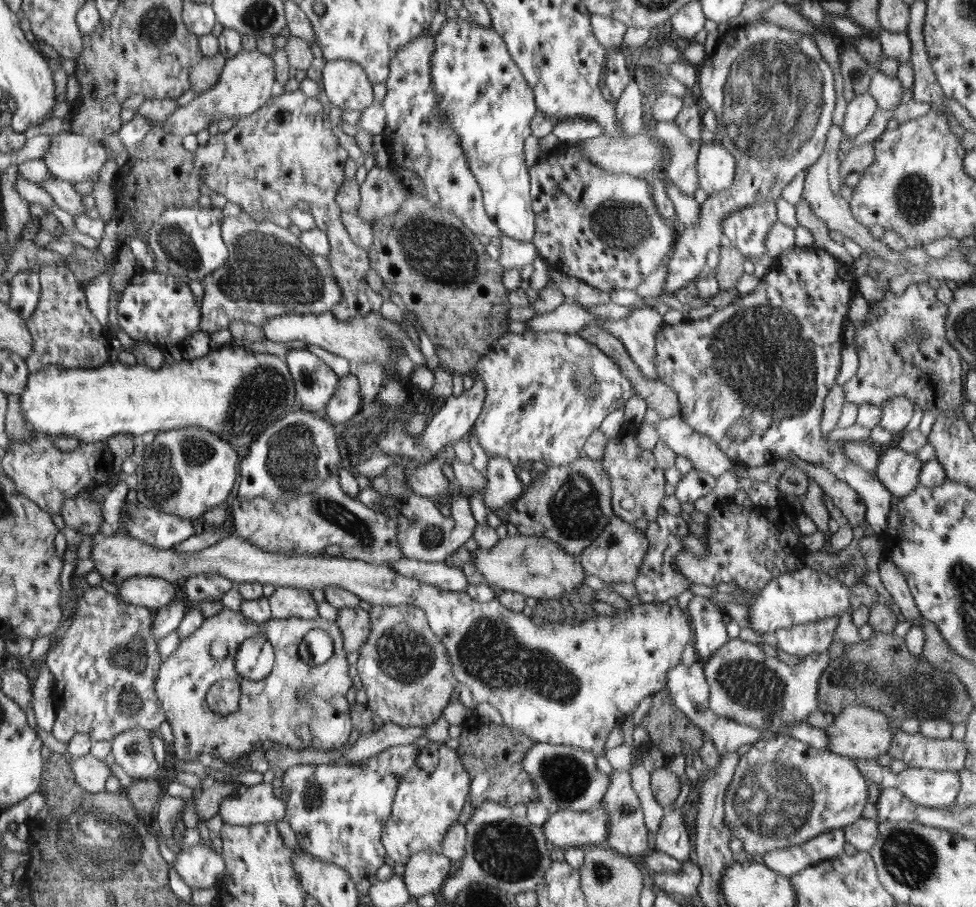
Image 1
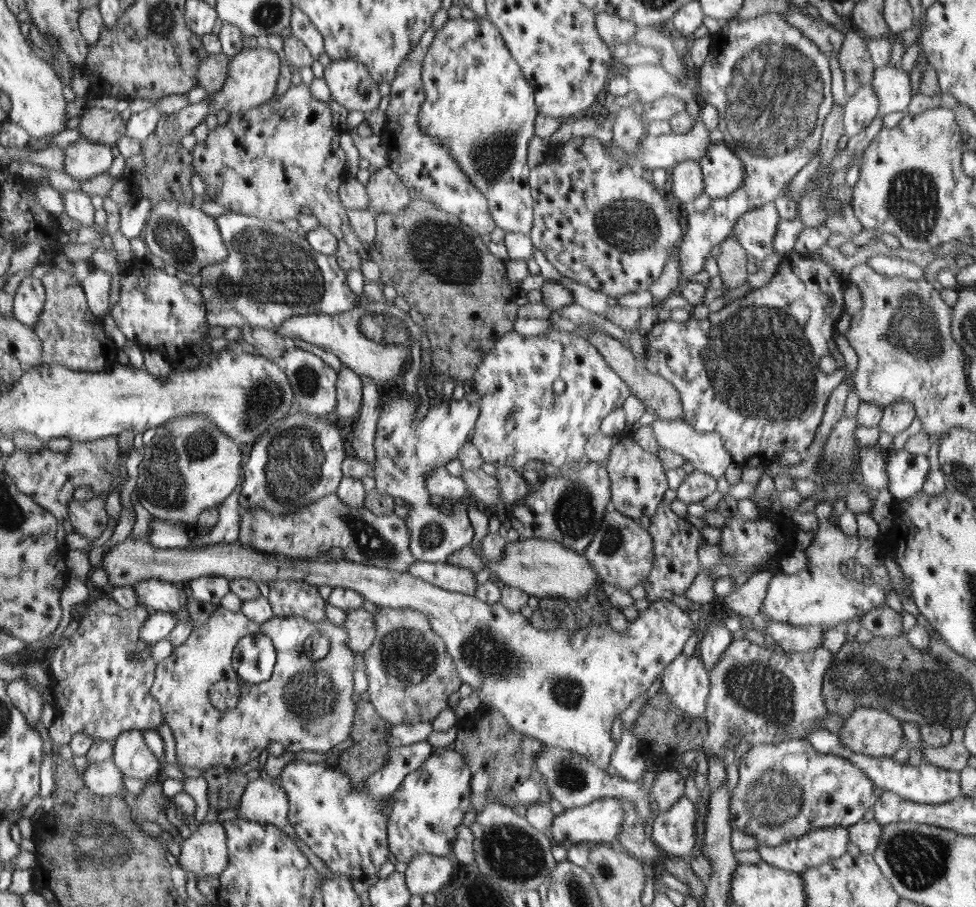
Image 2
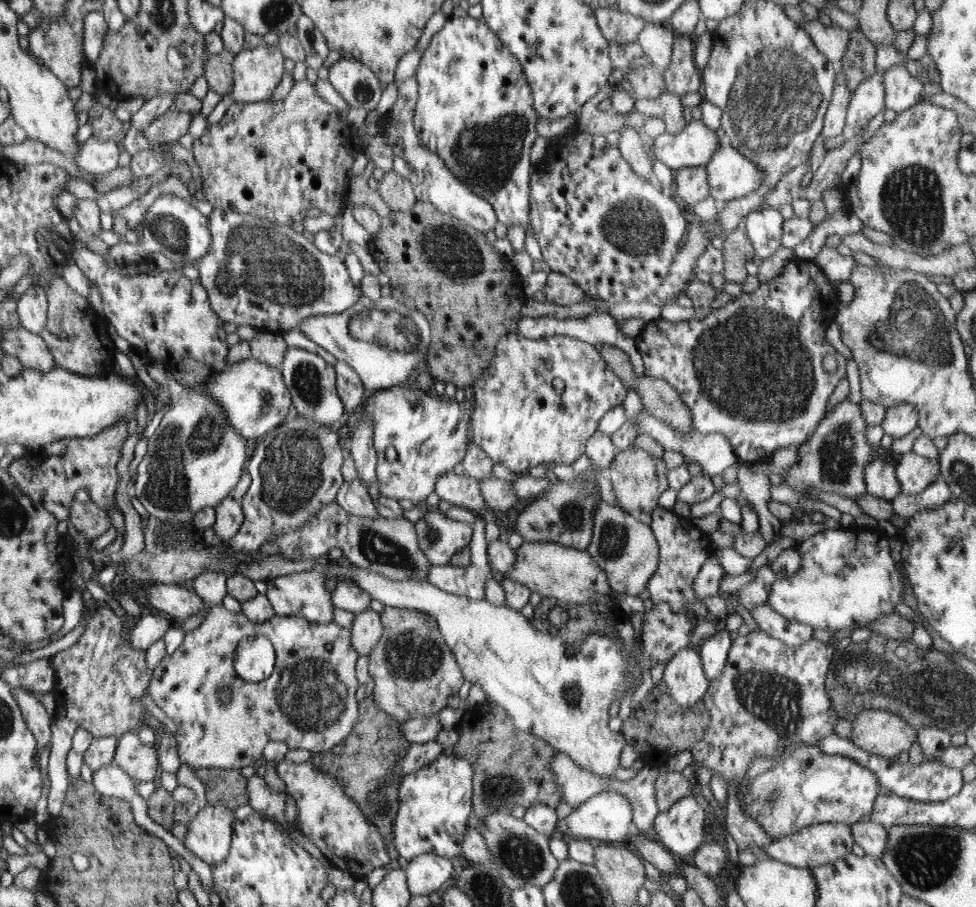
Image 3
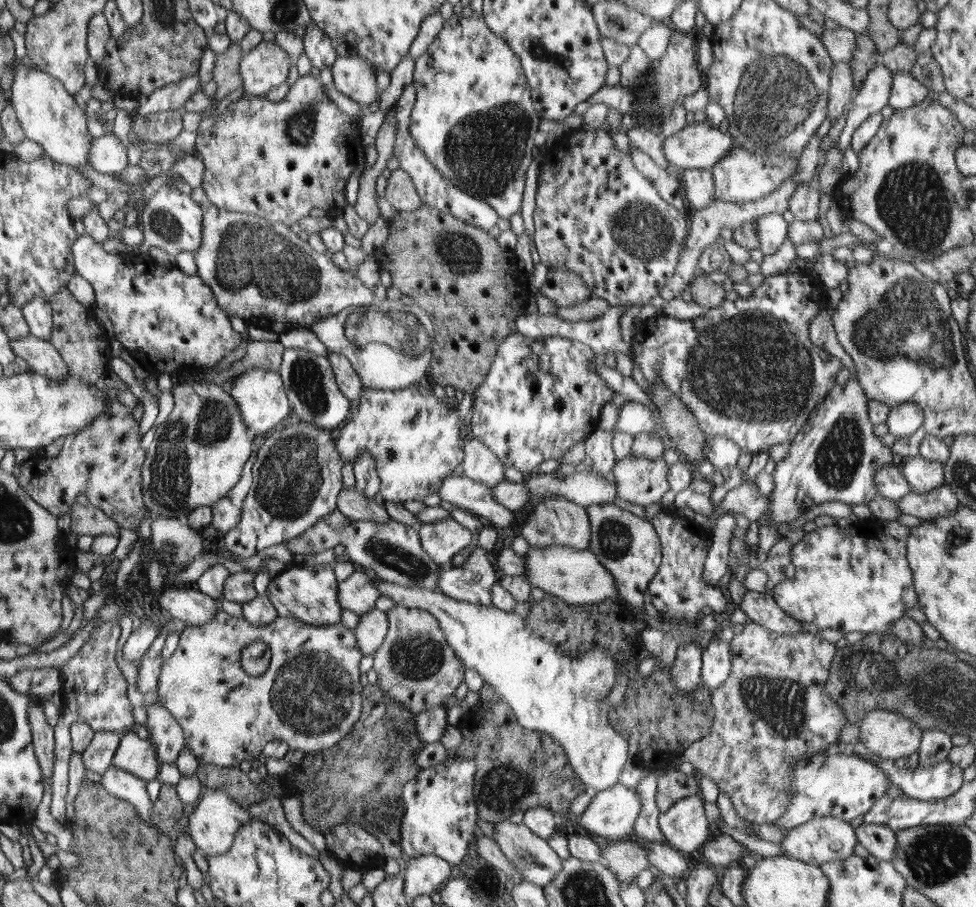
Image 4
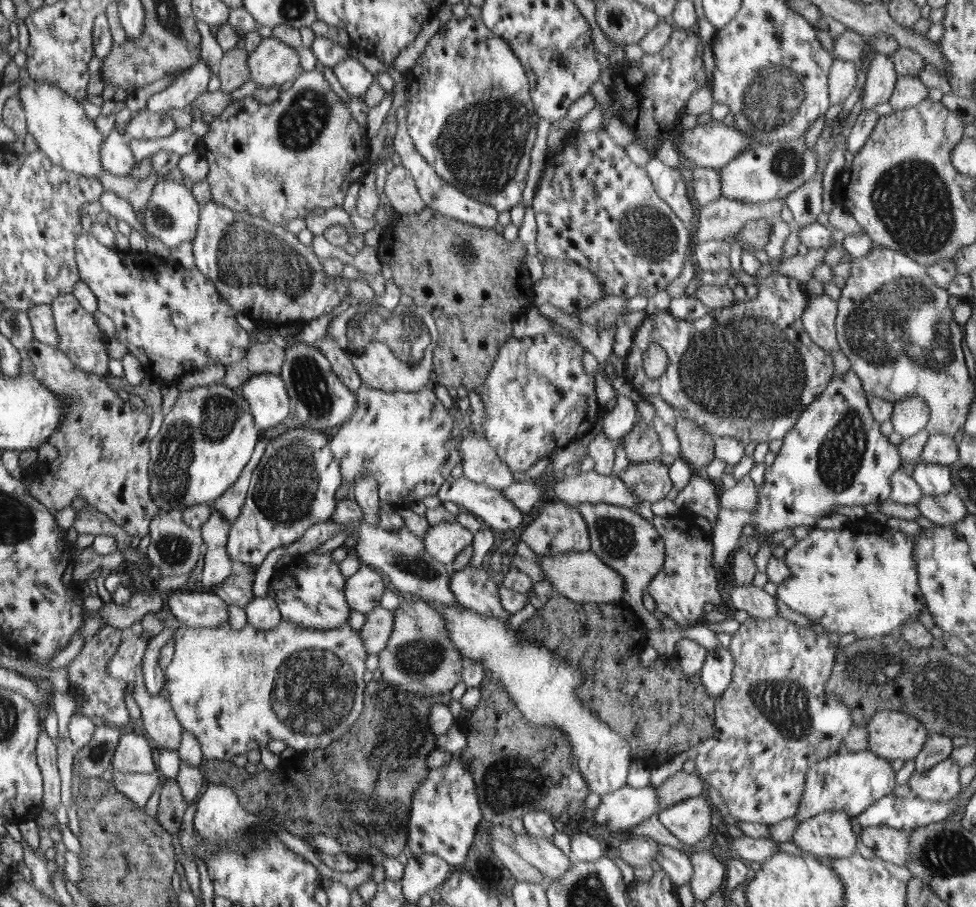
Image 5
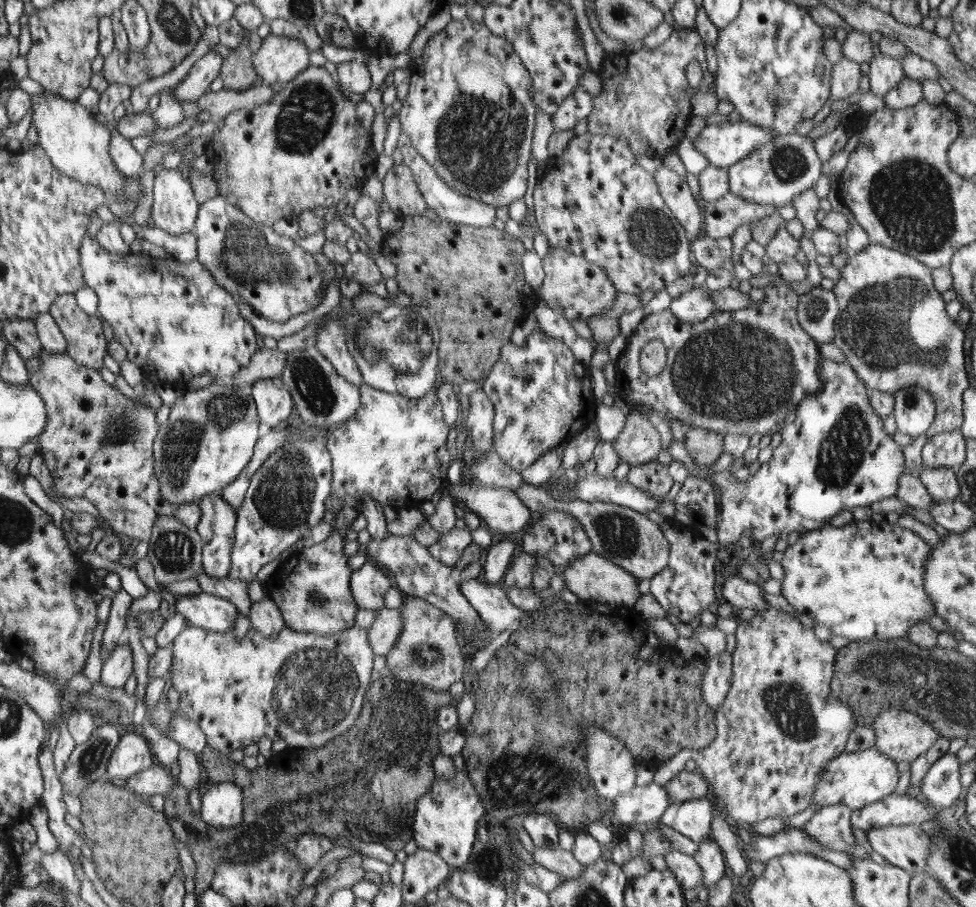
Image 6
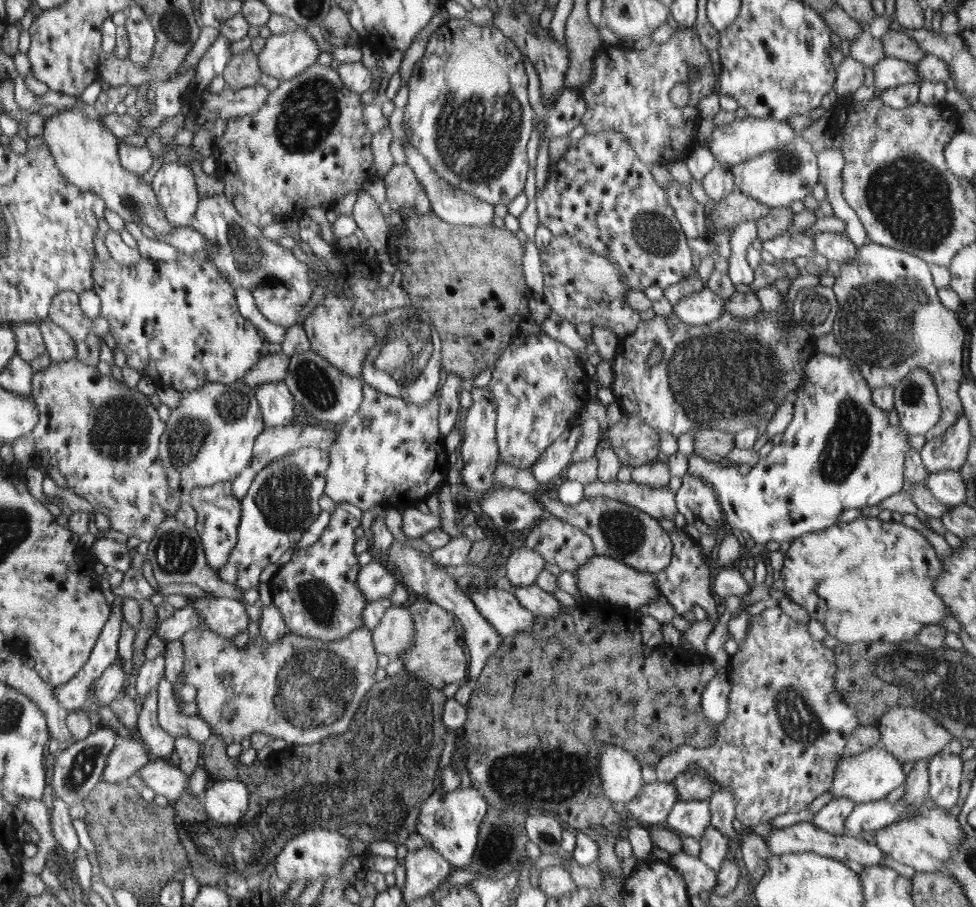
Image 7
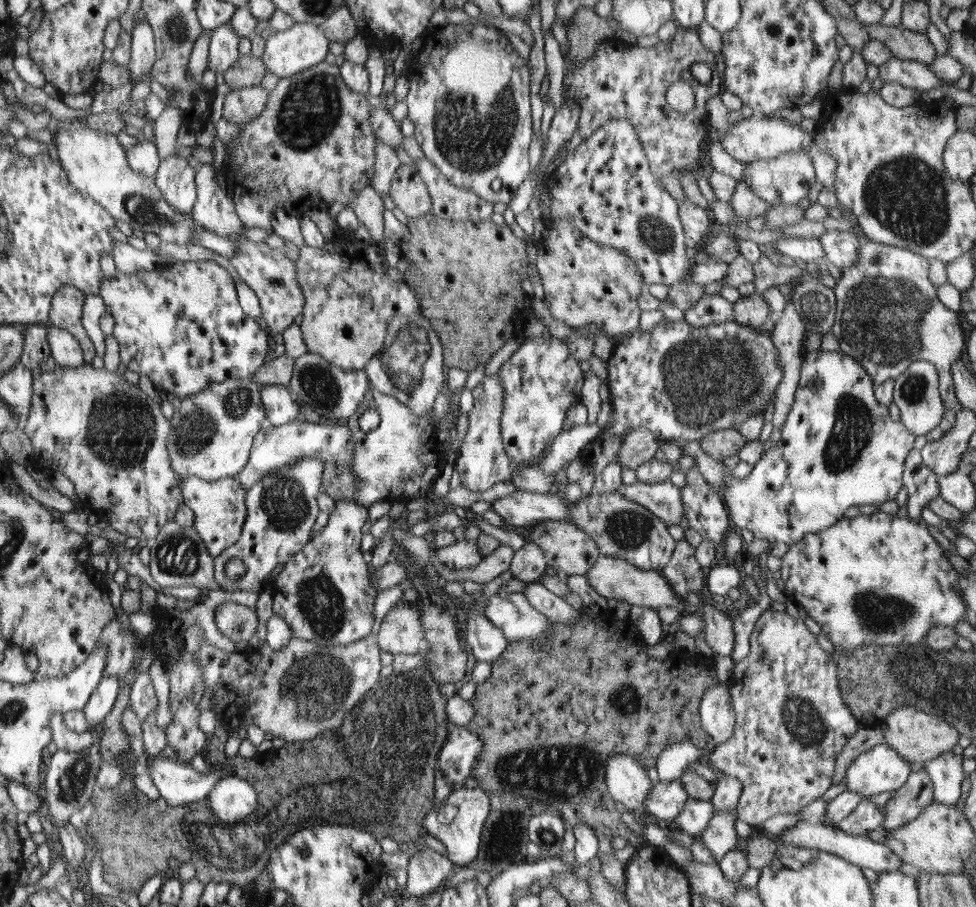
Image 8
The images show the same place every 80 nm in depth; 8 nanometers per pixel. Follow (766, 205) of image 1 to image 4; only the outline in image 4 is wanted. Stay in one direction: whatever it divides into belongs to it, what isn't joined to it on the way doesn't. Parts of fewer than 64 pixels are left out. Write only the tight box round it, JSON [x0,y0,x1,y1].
[756,214,788,255]

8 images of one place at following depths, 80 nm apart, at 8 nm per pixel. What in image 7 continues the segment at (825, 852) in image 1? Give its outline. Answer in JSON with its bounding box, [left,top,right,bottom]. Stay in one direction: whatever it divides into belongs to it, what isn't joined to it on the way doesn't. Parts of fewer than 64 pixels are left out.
[812,798,855,835]

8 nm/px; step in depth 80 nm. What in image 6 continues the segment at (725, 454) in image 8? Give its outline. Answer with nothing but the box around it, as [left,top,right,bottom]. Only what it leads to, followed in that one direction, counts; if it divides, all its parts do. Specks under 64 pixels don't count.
[684,426,725,467]

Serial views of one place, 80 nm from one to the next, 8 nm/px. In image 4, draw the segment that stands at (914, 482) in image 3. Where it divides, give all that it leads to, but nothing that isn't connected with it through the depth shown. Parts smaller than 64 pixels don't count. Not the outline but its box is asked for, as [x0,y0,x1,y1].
[901,455,945,494]

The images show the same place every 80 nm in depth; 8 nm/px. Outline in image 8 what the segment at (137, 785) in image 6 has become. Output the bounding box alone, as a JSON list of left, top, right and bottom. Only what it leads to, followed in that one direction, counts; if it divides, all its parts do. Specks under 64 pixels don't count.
[148,756,228,808]

